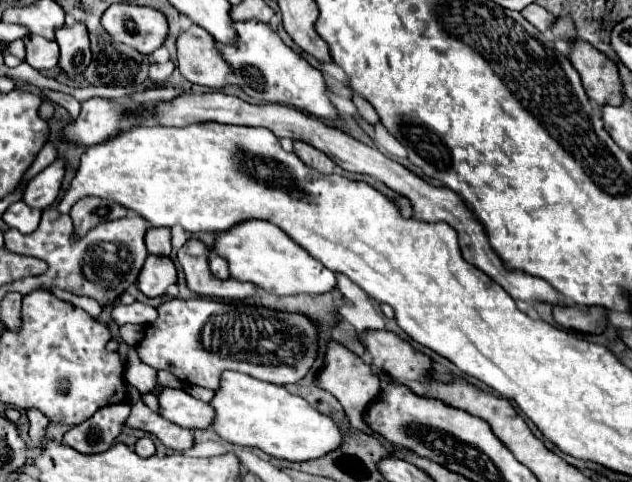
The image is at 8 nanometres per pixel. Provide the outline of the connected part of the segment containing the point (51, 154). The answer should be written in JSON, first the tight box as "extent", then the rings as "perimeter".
{"extent":[22,143,56,181],"perimeter":[[[46,143],[44,147],[42,147],[42,151],[38,153],[38,157],[34,159],[34,163],[28,167],[28,171],[24,173],[24,177],[22,177],[22,181],[30,181],[32,177],[36,177],[42,169],[46,169],[52,161],[56,159],[56,147],[54,145],[50,145],[50,143]]]}

